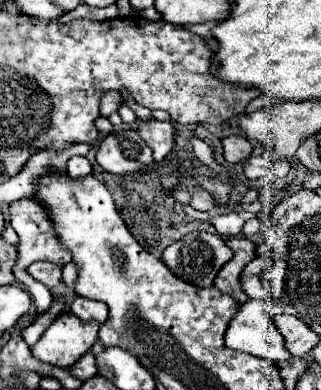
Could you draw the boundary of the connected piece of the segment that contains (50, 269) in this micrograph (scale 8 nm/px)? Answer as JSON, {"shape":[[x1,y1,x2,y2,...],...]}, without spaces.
{"shape":[[35,261,33,265,29,265,27,273,33,279,45,283,49,289,53,289,53,287,57,287,61,283,61,267,51,263,51,261]]}

